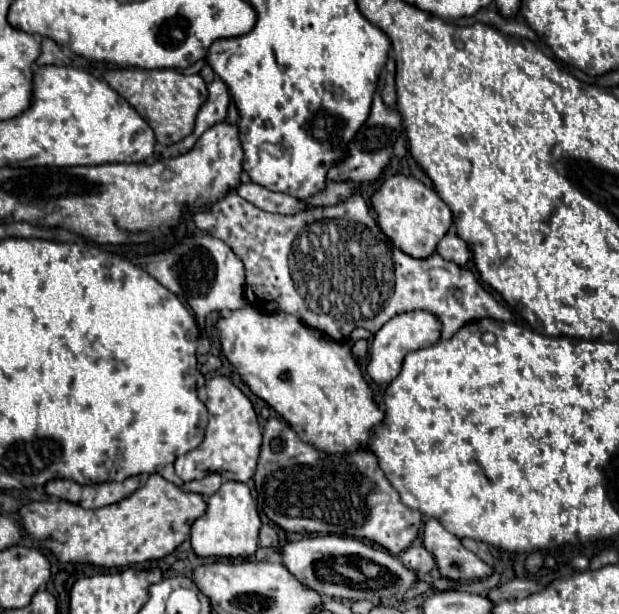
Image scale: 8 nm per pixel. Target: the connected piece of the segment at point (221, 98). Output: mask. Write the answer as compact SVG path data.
M214 78L214 80L208 84L208 92L210 92L210 96L208 96L206 104L204 104L204 106L200 108L200 112L198 112L194 132L192 132L188 138L184 138L180 144L170 146L170 148L164 152L164 156L174 156L174 154L180 154L180 152L190 150L190 148L196 144L196 140L198 140L208 128L212 128L214 124L226 120L228 104L230 104L230 94L228 94L226 84L224 84L220 78Z

